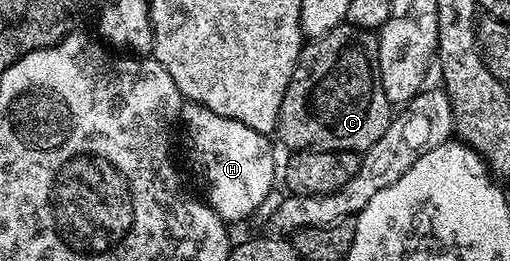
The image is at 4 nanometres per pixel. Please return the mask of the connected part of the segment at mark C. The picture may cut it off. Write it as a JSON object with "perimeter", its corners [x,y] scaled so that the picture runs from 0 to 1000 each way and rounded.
{"perimeter":[[[675,84],[635,138],[596,165],[547,425],[543,521],[555,533],[559,563],[569,575],[710,590],[735,556],[747,513],[755,513],[769,456],[771,406],[759,387],[743,295],[743,142],[733,119],[698,107],[694,92]]]}

